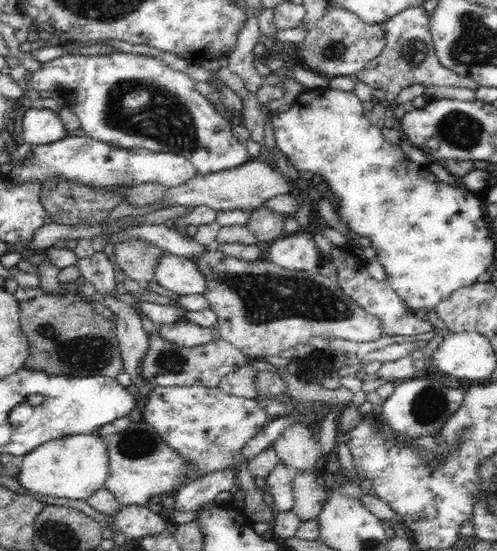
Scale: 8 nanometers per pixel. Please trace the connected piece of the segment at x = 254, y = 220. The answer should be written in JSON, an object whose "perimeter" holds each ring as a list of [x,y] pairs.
{"perimeter":[[[258,208],[251,213],[246,226],[254,234],[258,244],[265,247],[285,235],[284,222],[287,217],[287,214],[270,208]]]}

